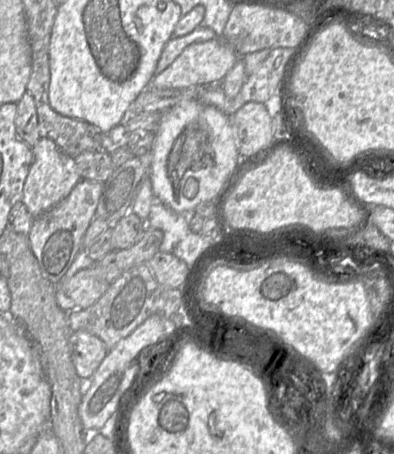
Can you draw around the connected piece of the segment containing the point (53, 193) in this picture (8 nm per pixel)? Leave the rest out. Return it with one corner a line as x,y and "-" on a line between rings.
40,138
32,147
32,154
32,163
24,182
22,202
29,213
37,217
67,197
81,181
81,177
74,158
65,154
51,139

